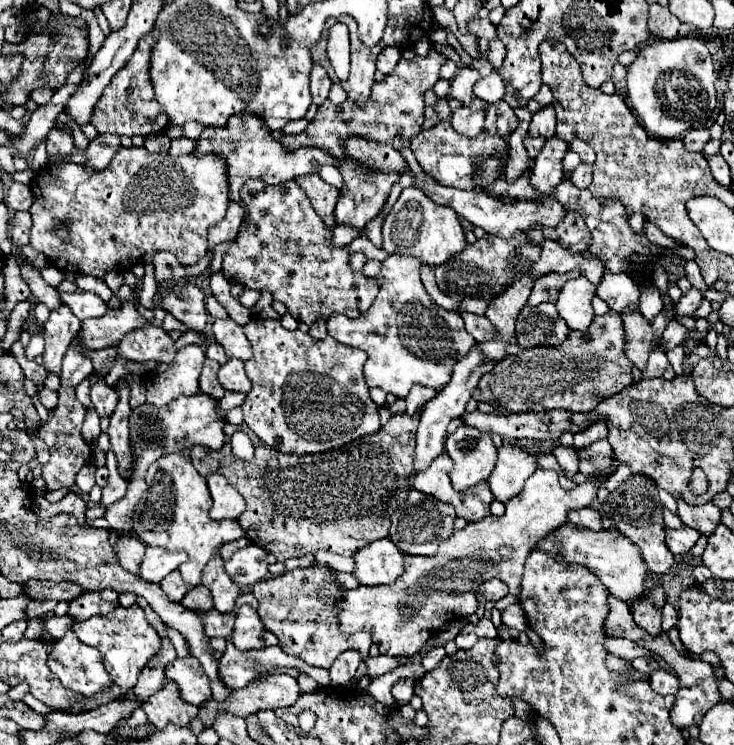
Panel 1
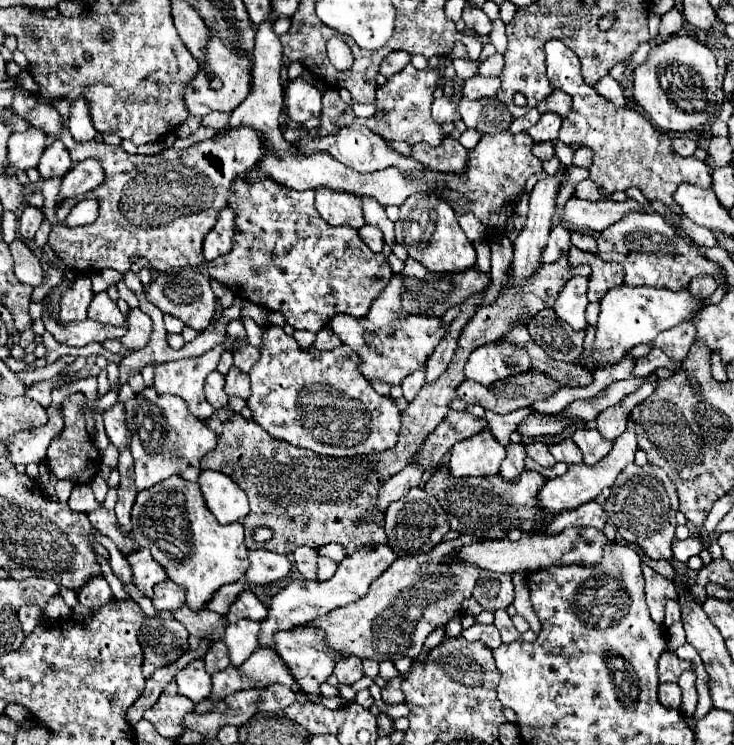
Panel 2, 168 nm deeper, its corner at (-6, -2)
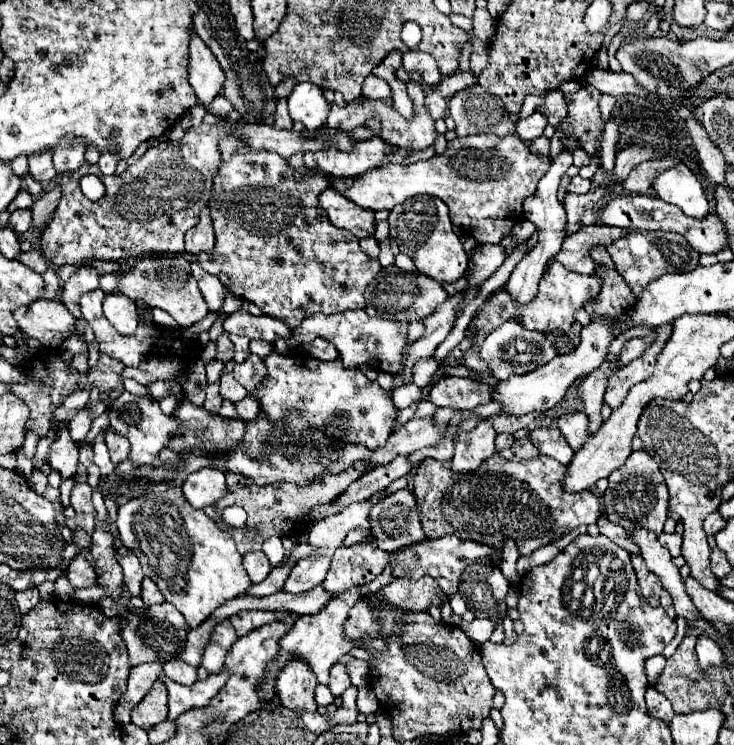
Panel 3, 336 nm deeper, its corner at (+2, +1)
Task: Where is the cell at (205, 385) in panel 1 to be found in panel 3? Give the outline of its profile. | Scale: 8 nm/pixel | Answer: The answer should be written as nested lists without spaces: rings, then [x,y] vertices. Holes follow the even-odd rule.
[[[219,383],[207,385],[207,399],[205,399],[205,405],[203,407],[207,411],[211,411],[211,413],[219,413],[221,403],[223,403],[223,397],[219,395]]]

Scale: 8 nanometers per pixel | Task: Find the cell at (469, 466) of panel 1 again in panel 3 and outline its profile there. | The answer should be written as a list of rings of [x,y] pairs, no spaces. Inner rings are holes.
[[[479,421],[479,425],[467,433],[459,433],[455,443],[455,455],[451,459],[451,469],[457,473],[473,471],[485,459],[495,453],[495,429],[491,421]]]

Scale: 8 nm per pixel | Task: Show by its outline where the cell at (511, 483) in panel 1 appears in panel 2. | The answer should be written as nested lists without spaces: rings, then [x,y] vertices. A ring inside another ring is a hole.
[[[509,444],[507,446],[507,456],[501,462],[501,472],[499,476],[507,482],[515,482],[527,468],[525,468],[525,458],[527,458],[527,450],[525,444]]]

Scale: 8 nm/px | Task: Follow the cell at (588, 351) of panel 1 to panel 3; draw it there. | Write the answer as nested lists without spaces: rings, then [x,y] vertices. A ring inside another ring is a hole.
[[[445,377],[431,387],[429,401],[437,407],[451,407],[463,411],[489,403],[491,395],[493,395],[491,385],[477,383],[473,379],[463,379],[463,377]]]

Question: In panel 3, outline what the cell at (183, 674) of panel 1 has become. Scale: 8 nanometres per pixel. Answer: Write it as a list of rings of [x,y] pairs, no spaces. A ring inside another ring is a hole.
[[[173,657],[173,659],[165,661],[163,663],[163,673],[167,677],[171,677],[173,681],[181,683],[181,685],[193,685],[197,681],[197,669],[191,667],[191,665],[187,665],[179,657]]]

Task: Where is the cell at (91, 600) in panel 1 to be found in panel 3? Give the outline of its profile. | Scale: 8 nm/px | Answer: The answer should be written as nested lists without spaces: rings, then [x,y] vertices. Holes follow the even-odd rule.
[[[75,555],[67,567],[67,577],[69,583],[75,589],[83,589],[83,587],[93,587],[97,585],[97,575],[95,569],[91,567],[91,563],[83,557],[83,555]]]

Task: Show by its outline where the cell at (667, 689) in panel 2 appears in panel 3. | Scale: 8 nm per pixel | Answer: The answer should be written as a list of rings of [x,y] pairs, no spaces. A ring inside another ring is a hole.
[[[649,687],[647,689],[647,695],[645,695],[645,701],[647,701],[647,713],[655,719],[661,719],[665,723],[671,723],[671,717],[675,715],[673,709],[671,709],[671,703],[667,701],[667,697],[663,697],[657,689]]]

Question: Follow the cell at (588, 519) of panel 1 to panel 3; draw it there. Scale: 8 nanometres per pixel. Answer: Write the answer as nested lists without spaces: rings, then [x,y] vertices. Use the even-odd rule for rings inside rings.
[[[495,453],[493,457],[483,461],[483,465],[479,465],[475,471],[467,471],[461,475],[453,473],[449,465],[451,465],[449,461],[425,459],[419,463],[419,469],[413,475],[413,493],[419,505],[423,533],[427,539],[457,535],[459,539],[473,539],[491,545],[491,549],[495,549],[495,557],[491,557],[487,565],[499,563],[503,559],[501,547],[507,539],[515,541],[519,557],[527,557],[535,549],[559,541],[575,527],[595,523],[597,517],[601,515],[599,497],[595,497],[591,491],[563,493],[563,473],[567,465],[545,455],[537,455],[533,459],[503,459],[499,453]]]

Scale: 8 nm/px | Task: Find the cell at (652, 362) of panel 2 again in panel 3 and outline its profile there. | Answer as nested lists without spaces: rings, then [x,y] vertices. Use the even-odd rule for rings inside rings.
[[[605,363],[603,367],[599,367],[597,371],[593,371],[579,387],[577,387],[577,395],[581,397],[583,405],[585,405],[585,413],[589,417],[589,427],[595,431],[601,423],[601,403],[603,403],[603,395],[605,395],[605,387],[607,387],[607,379],[611,373],[615,373],[619,369],[617,363]]]

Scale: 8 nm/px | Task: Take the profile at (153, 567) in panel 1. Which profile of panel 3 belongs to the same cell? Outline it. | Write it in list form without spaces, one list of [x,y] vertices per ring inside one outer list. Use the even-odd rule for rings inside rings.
[[[121,545],[115,549],[115,557],[117,557],[119,565],[123,567],[123,581],[129,589],[129,595],[137,597],[141,593],[141,581],[143,581],[143,571],[141,571],[137,555]]]

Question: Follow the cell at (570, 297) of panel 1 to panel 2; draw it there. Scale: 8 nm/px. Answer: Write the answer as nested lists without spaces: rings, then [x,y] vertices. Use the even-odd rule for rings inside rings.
[[[573,276],[561,290],[553,310],[557,316],[567,322],[573,330],[583,330],[587,326],[585,320],[585,308],[589,304],[587,300],[587,284],[589,280],[583,276]]]

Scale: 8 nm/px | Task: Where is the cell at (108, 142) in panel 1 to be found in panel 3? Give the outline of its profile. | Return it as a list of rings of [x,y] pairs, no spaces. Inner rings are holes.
[[[55,185],[35,201],[35,205],[31,207],[33,227],[43,227],[49,221],[49,215],[55,211],[55,207],[59,203],[59,193],[61,193],[61,189],[59,189],[59,185]]]

